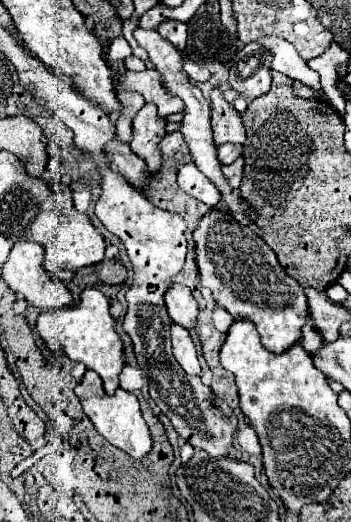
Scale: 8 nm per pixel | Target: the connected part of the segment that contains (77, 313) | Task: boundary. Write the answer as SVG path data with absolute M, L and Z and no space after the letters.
M88 287L80 295L80 305L40 313L36 321L36 329L46 339L48 345L56 343L72 361L80 361L88 369L96 371L104 381L104 391L108 395L114 395L114 391L120 387L118 375L124 367L124 359L122 359L124 351L122 351L122 341L114 331L110 303L102 291Z

